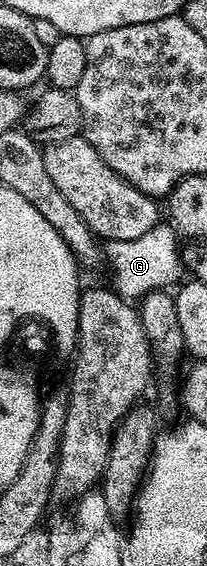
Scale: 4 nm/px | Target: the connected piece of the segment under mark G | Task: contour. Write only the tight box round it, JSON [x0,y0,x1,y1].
[104,223,183,301]

